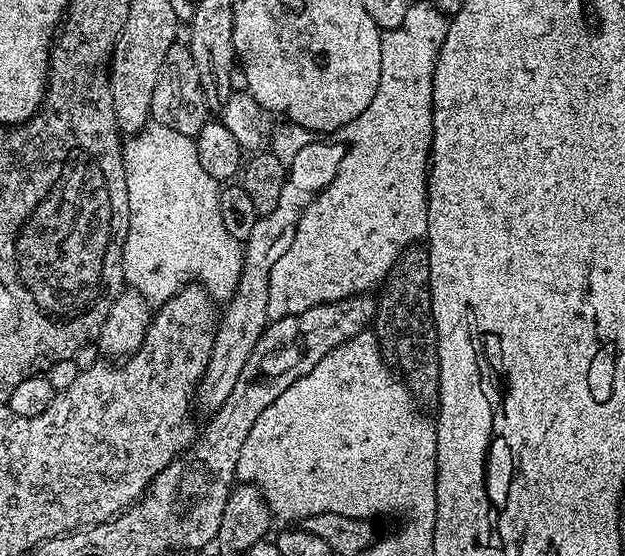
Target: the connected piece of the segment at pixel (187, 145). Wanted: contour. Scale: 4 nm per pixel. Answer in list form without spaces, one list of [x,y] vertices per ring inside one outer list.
[[[150,122],[130,140],[133,141],[130,144],[128,141],[123,148],[129,199],[129,229],[123,246],[126,281],[153,306],[164,304],[182,286],[194,282],[204,282],[213,290],[233,290],[245,264],[243,244],[231,238],[231,234],[227,234],[227,226],[223,226],[221,188],[219,182],[211,178],[207,170],[203,170],[196,139],[187,134],[179,134],[179,130]]]

